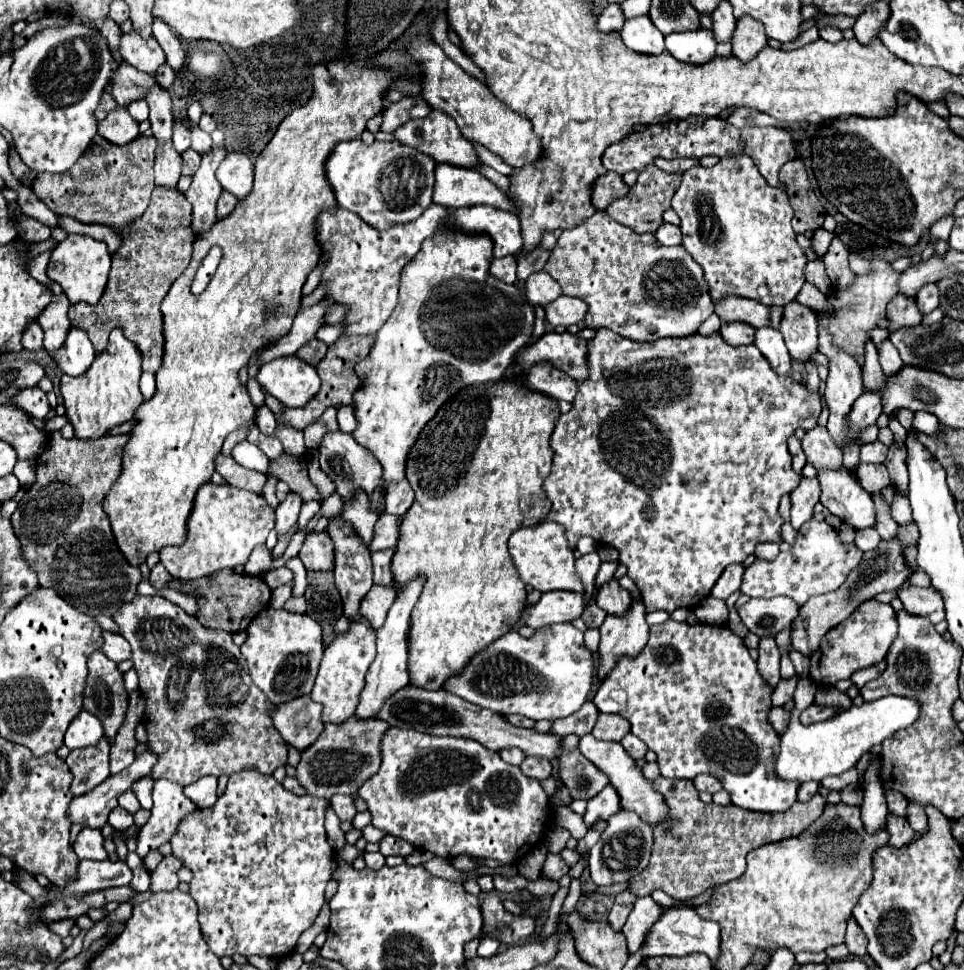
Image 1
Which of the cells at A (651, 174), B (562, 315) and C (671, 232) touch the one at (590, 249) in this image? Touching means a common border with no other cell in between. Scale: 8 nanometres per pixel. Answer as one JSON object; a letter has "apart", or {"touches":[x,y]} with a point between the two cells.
{"A":{"touches":[626,225]},"B":{"touches":[582,300]},"C":{"touches":[664,244]}}

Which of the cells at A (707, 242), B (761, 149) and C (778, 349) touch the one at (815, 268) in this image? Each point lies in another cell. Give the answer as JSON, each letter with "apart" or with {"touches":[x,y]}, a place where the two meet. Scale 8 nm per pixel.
{"A":{"touches":[803,271]},"B":"apart","C":"apart"}

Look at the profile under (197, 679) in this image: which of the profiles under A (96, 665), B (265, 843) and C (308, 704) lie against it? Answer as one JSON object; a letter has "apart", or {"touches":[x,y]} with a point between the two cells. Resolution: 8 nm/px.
{"A":{"touches":[137,678]},"B":{"touches":[251,769]},"C":{"touches":[274,726]}}

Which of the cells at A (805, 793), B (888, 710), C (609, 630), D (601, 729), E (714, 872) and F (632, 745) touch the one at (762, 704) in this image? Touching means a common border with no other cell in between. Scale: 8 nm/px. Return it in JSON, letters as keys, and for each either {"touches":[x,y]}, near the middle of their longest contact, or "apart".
{"A":{"touches":[797,792]},"B":{"touches":[775,770]},"C":{"touches":[629,654]},"D":{"touches":[620,716]},"E":{"touches":[762,812]},"F":{"touches":[640,739]}}

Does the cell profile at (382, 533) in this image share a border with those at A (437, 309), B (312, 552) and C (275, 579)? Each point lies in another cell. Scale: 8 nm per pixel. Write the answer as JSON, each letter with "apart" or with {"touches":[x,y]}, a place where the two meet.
{"A":{"touches":[374,530]},"B":"apart","C":"apart"}

